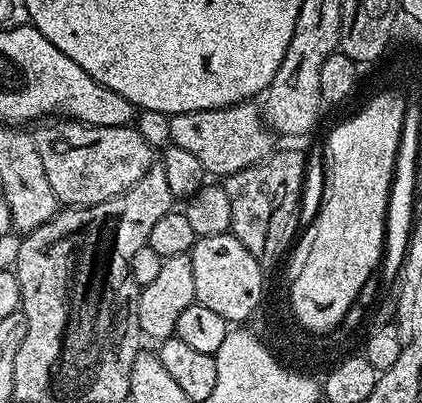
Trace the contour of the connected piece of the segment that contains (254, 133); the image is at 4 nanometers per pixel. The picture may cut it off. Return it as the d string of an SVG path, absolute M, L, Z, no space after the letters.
M253 100L241 101L238 105L228 105L219 109L184 111L170 117L170 139L176 147L184 147L200 159L207 174L225 179L231 173L239 173L274 153L275 134L268 128L262 110Z

